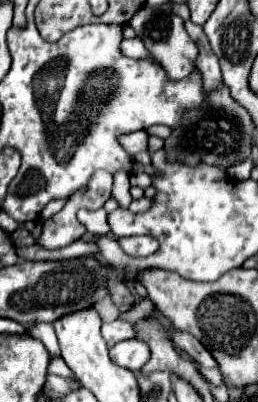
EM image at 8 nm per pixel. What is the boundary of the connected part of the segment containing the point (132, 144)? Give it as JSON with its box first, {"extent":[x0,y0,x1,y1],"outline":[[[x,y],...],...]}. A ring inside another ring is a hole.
{"extent":[120,130,148,156],"outline":[[[138,130],[138,132],[126,134],[126,136],[120,138],[120,144],[122,144],[132,156],[136,156],[138,152],[148,152],[148,132]]]}

